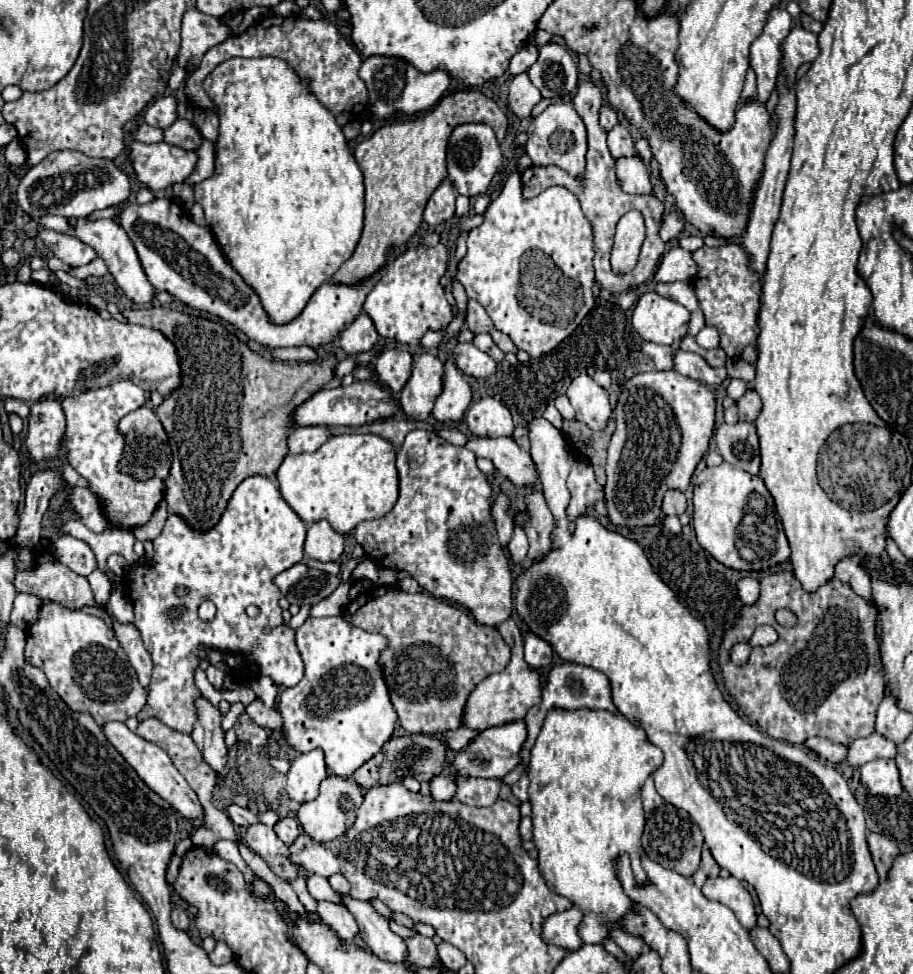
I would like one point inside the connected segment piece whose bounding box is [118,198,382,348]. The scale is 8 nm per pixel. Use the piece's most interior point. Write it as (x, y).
(183, 259)

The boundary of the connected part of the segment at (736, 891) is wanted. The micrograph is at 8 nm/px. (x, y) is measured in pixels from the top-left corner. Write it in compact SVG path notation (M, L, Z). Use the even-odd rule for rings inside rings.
M708 878L702 886L702 892L710 900L718 900L726 904L738 918L744 928L756 926L756 912L750 892L736 878Z

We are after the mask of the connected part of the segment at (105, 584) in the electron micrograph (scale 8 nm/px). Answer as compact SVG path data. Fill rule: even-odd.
M96 568L90 576L88 576L88 582L90 582L90 586L92 586L92 592L94 592L94 598L96 598L96 602L98 604L106 604L108 602L108 594L110 594L110 580L106 578L106 574L100 570L100 568Z

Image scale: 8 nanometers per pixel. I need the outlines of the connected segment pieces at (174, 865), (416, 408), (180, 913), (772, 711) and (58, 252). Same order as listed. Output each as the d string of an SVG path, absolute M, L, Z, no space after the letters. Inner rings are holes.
M174 854L170 859L166 873L166 880L169 885L172 885L175 882L181 863L182 858L176 854Z
M430 352L412 356L412 374L400 392L402 410L414 420L426 420L442 390L442 360Z
M174 906L172 908L172 924L174 924L176 930L182 930L182 932L188 930L190 918L188 918L188 912L182 906Z
M778 572L760 582L760 600L754 606L744 606L738 626L728 630L720 646L720 668L724 674L724 684L732 698L740 704L748 718L758 722L772 738L784 740L790 744L802 744L810 736L824 736L840 744L850 744L856 738L868 736L874 732L876 710L884 698L884 666L880 656L880 640L876 634L876 608L864 598L856 596L848 584L842 584L838 578L830 580L818 592L808 594L802 590L800 582L792 572ZM778 608L788 608L796 614L798 624L784 628L776 622L774 612ZM762 624L770 624L778 632L778 640L764 648L752 648L750 658L744 666L736 666L730 660L730 648L738 642L748 642L754 630Z
M40 228L38 236L46 244L46 248L52 250L52 254L56 258L60 258L64 264L68 264L72 268L86 266L94 258L98 258L98 254L90 246L86 246L72 234L62 234L62 232L56 232L50 228Z

